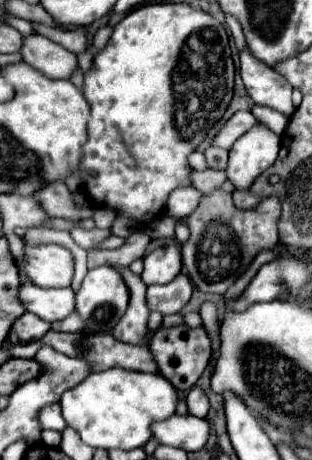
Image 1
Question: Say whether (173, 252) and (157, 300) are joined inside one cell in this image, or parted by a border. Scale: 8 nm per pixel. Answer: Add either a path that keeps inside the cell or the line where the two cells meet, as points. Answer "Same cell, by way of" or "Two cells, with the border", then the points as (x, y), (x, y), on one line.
Two cells, with the border (147, 286), (167, 285), (168, 283), (170, 283), (170, 281), (174, 280), (174, 277), (176, 277), (176, 275), (179, 275), (183, 271)

